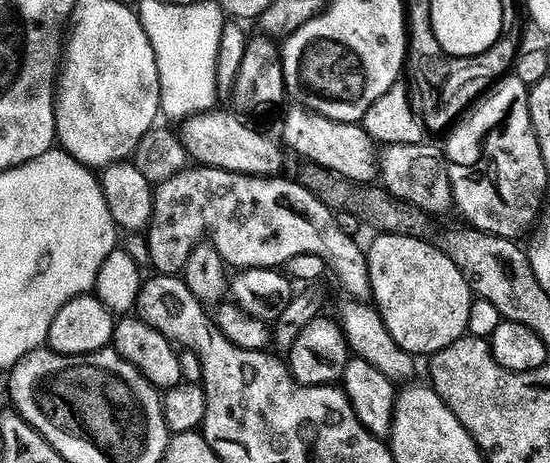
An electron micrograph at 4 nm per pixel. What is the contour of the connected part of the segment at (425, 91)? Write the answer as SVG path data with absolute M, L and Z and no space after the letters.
M430 36L427 43L429 58L425 61L420 43L413 40L408 42L407 73L408 76L413 76L412 84L419 98L419 108L425 120L426 130L430 134L444 134L450 127L456 126L502 80L503 73L497 69L489 73L473 73L487 60L484 53L456 57L443 49L443 43L439 43L439 39Z

